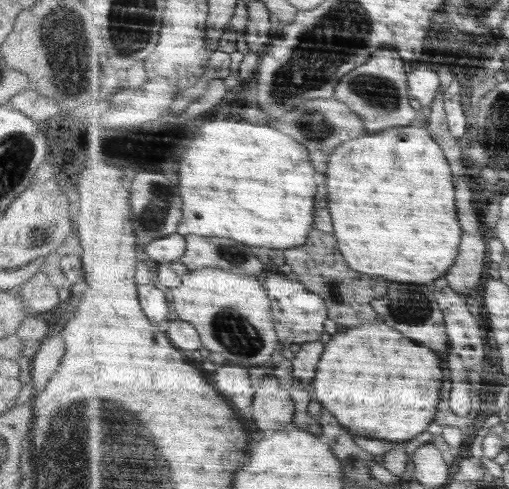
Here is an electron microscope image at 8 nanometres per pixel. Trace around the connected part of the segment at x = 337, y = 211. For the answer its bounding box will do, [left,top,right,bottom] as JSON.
[327,123,463,285]

